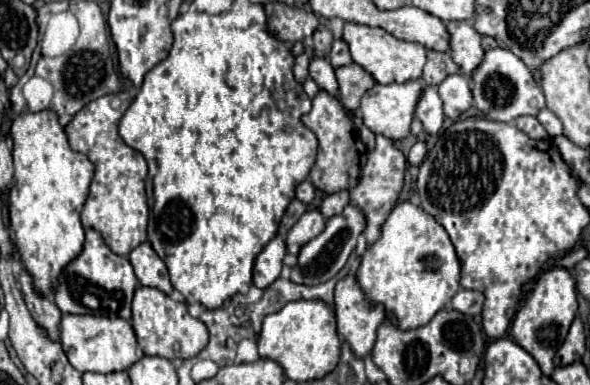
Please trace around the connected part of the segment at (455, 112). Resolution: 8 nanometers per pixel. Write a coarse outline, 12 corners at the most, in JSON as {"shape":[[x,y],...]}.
{"shape":[[451,74],[439,84],[445,116],[457,120],[473,104],[469,82]]}

